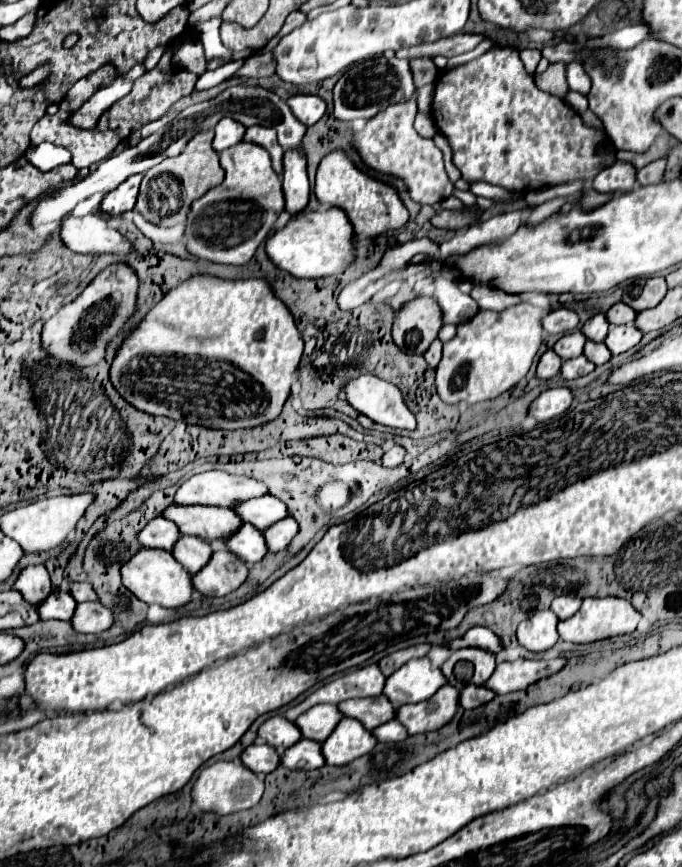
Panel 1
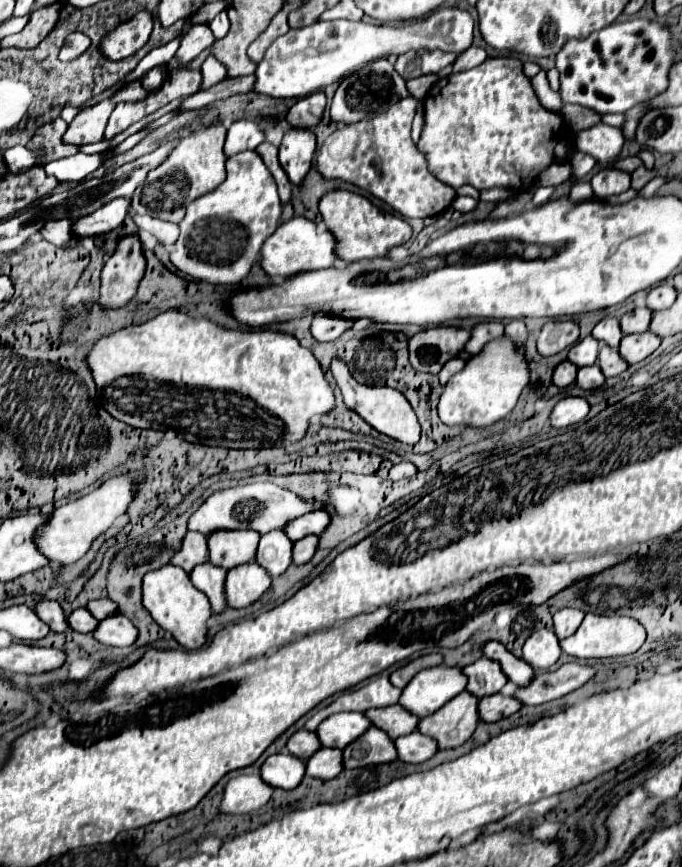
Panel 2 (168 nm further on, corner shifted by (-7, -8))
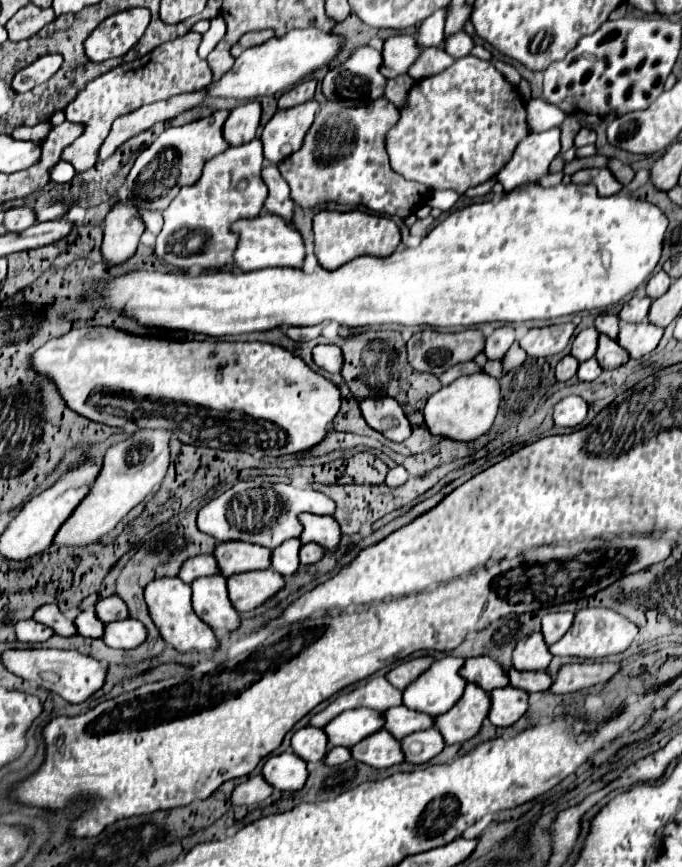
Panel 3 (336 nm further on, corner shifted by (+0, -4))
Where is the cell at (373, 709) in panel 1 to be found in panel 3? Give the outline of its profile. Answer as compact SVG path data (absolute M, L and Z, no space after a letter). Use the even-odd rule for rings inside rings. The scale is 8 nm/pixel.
M395 706L383 712L383 728L397 740L401 740L407 734L419 732L419 730L427 730L433 726L433 716L429 714L421 714L421 712L413 712L405 706Z

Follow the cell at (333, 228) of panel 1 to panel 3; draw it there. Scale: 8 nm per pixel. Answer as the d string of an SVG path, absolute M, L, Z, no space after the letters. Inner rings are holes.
M261 214L253 220L237 220L237 224L233 224L233 232L239 232L241 236L241 244L235 252L235 264L243 270L263 270L273 266L301 268L305 262L307 250L299 230L287 224L281 216Z

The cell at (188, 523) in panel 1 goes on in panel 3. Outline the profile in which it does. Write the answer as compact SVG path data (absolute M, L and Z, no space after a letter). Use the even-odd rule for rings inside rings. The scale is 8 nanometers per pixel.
M229 540L215 546L213 556L217 560L221 576L231 576L237 572L249 572L249 570L265 570L269 568L269 548L241 542L241 540Z

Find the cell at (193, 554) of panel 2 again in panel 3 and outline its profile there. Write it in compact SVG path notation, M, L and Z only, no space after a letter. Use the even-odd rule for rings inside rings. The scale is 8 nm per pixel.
M211 554L191 556L183 562L183 566L179 570L179 578L185 584L191 584L199 576L213 576L213 574L217 574L217 562L213 560Z

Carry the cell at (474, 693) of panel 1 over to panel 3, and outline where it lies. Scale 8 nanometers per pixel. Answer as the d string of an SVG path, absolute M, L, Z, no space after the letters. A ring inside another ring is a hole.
M505 686L491 690L491 710L489 710L489 722L495 726L511 726L517 722L527 710L527 692Z

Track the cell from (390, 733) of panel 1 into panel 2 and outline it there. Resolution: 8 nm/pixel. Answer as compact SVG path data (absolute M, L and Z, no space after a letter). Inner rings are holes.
M414 730L408 736L396 738L394 744L398 748L398 758L410 764L422 764L424 760L430 760L438 752L436 740L420 734L418 730Z

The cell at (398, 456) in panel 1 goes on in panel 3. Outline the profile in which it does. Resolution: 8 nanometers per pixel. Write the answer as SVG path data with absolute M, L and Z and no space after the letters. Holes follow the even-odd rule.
M395 466L395 468L391 468L389 472L387 472L387 484L389 486L399 486L399 484L403 484L405 480L409 478L409 474L407 474L407 470L403 468L403 466Z

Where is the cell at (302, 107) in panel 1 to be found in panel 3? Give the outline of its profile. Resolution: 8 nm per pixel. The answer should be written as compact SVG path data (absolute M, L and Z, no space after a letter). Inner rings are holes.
M309 78L305 82L301 82L301 86L291 88L289 92L285 92L279 98L279 110L287 110L287 108L293 108L293 106L299 106L299 104L313 100L313 92L315 92L315 80Z

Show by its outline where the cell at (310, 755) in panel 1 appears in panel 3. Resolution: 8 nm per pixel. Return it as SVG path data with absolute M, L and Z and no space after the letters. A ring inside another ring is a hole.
M337 746L337 748L331 748L331 750L325 754L323 762L325 762L325 764L329 764L329 766L337 766L337 764L347 762L349 758L351 758L349 748L341 748L341 746Z

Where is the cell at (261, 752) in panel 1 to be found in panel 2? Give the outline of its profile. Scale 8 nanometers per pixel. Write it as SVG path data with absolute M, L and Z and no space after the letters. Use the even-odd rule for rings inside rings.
M280 752L280 754L274 754L270 756L264 766L262 766L262 778L266 784L270 784L272 788L282 788L282 790L292 790L296 788L302 778L304 778L304 760L292 756L292 754L286 754L286 752Z

